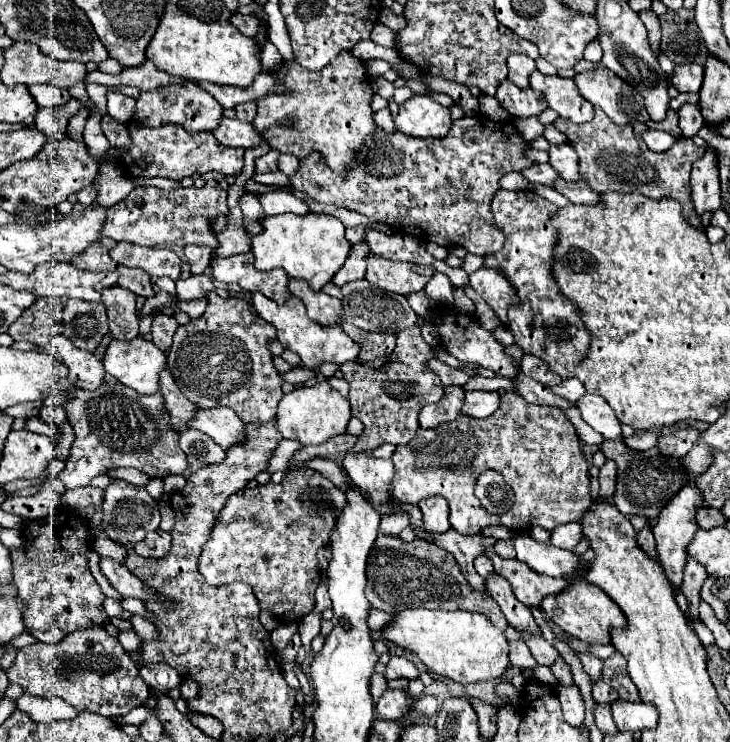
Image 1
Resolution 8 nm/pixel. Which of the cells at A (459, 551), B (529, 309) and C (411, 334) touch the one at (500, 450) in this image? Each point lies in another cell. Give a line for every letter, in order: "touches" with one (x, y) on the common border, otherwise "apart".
A: touches (463, 533)
B: apart
C: touches (410, 440)

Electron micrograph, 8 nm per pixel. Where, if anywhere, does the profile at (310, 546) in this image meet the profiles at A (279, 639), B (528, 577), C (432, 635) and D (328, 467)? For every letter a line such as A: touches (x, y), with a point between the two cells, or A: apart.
A: touches (288, 622)
B: apart
C: apart
D: touches (324, 477)

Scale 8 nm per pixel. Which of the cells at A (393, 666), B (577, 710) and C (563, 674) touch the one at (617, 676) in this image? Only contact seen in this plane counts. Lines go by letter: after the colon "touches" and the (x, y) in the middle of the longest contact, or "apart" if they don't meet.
A: apart
B: apart
C: apart

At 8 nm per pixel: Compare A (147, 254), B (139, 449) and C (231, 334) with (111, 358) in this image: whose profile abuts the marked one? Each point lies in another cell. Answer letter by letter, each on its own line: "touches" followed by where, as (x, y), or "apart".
A: apart
B: touches (136, 390)
C: touches (166, 360)

